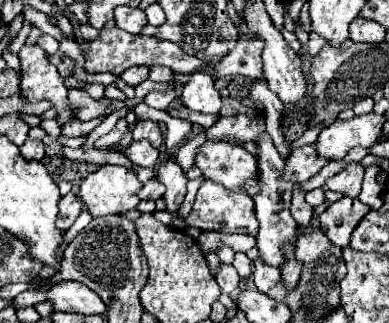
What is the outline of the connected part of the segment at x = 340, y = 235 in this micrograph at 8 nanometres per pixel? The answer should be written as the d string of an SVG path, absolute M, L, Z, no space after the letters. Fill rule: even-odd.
M341 197L333 205L329 205L321 215L321 229L329 237L329 241L337 247L347 247L353 229L359 225L359 221L369 213L371 209L361 203L359 199Z

